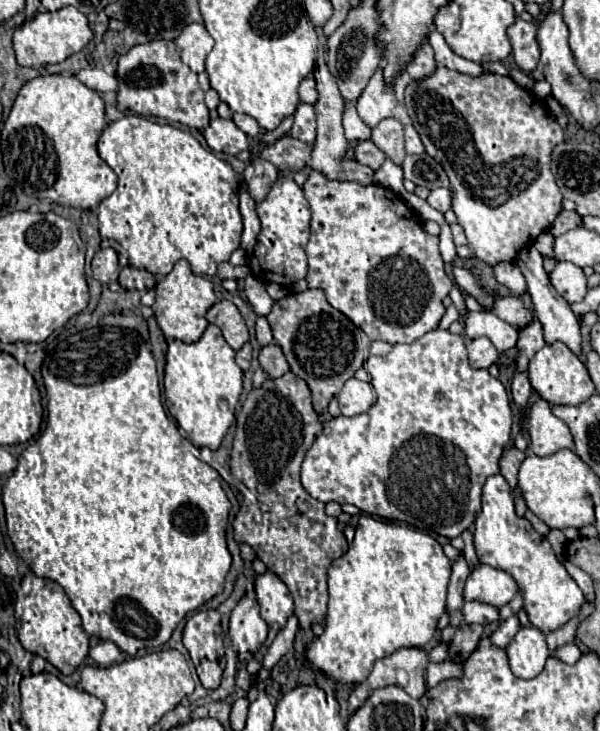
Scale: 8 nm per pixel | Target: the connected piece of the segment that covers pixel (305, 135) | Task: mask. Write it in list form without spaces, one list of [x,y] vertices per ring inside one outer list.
[[[300,103],[300,107],[294,113],[294,125],[290,135],[294,139],[300,139],[304,143],[314,143],[316,139],[316,113],[314,107],[308,103]]]

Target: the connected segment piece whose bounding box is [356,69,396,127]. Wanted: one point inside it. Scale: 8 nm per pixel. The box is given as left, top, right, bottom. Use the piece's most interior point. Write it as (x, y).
(378, 101)

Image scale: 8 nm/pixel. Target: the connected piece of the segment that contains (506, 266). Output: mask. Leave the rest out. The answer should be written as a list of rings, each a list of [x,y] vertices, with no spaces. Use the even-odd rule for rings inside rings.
[[[500,263],[500,265],[496,265],[494,267],[494,279],[500,285],[508,287],[514,295],[526,293],[526,279],[524,279],[520,267],[514,265],[514,263]]]

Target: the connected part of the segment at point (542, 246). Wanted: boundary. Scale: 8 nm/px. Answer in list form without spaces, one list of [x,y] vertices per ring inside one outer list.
[[[550,231],[542,233],[536,241],[534,241],[534,247],[538,249],[538,253],[542,257],[548,257],[552,261],[556,261],[556,255],[554,255],[554,235]]]

